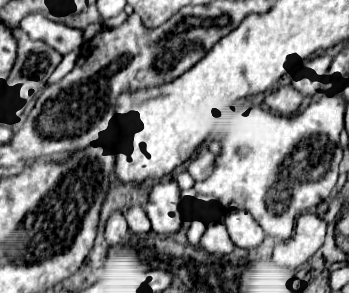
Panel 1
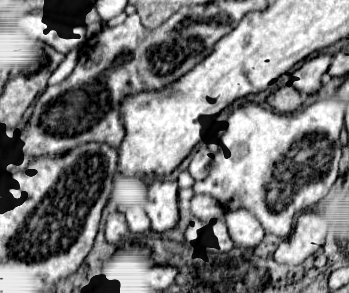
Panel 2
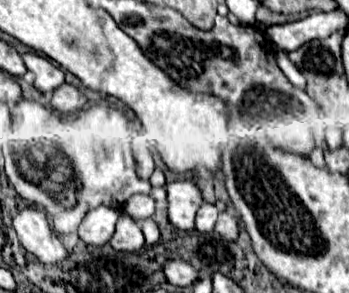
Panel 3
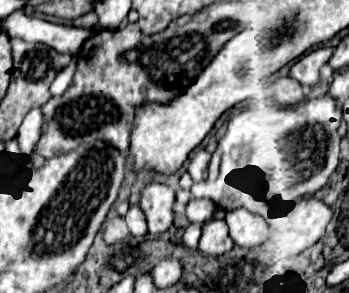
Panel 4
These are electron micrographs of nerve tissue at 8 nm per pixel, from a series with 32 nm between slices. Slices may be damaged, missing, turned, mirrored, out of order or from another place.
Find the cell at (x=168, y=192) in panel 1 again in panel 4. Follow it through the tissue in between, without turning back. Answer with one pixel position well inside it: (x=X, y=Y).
(x=156, y=200)

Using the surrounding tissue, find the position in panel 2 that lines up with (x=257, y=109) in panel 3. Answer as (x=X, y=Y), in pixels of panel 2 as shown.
(x=97, y=107)

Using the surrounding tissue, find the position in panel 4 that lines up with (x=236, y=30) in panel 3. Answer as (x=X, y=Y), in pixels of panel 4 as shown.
(x=118, y=35)

